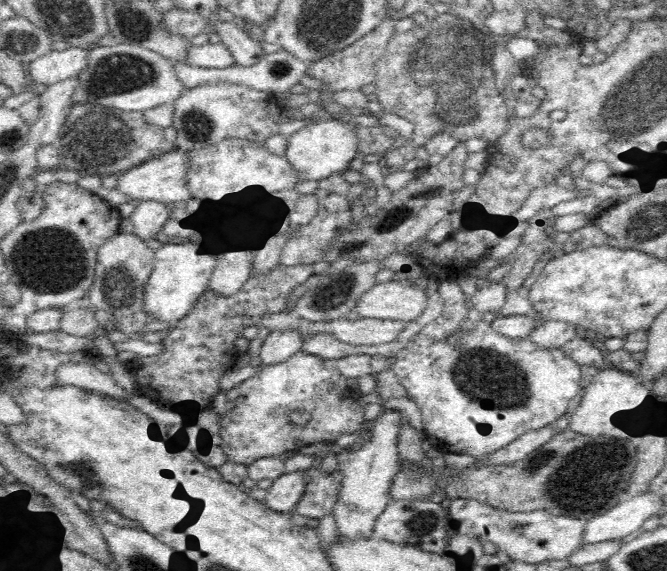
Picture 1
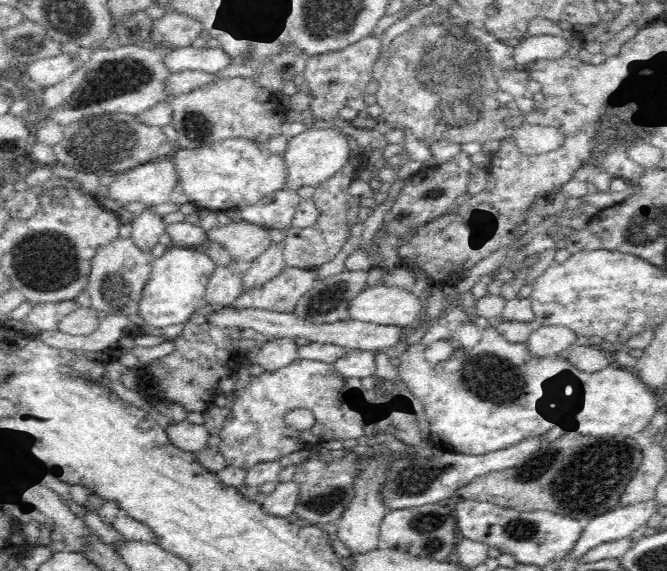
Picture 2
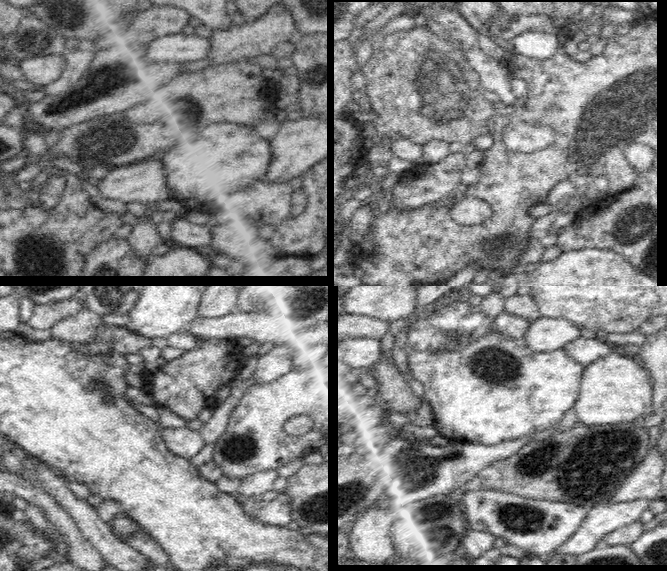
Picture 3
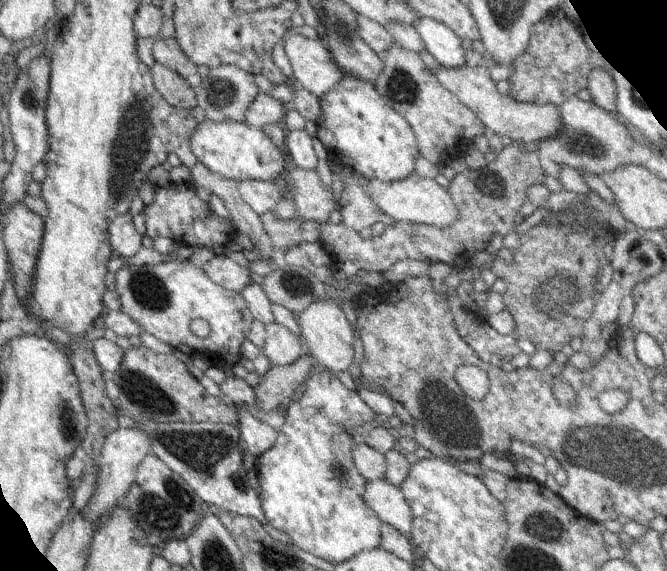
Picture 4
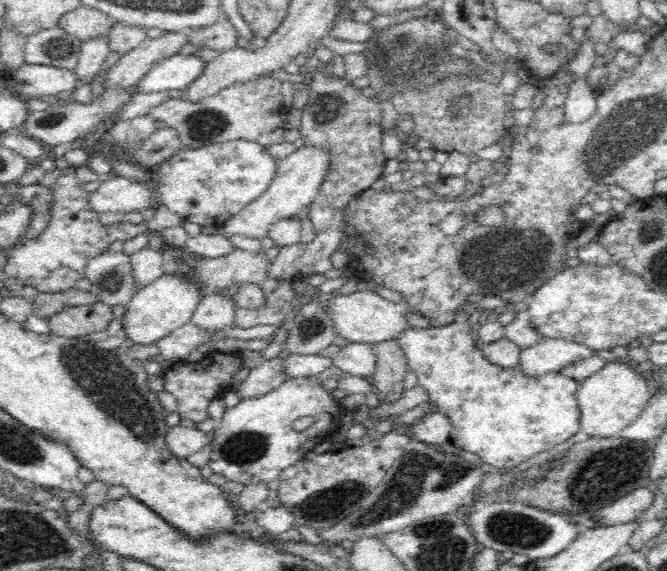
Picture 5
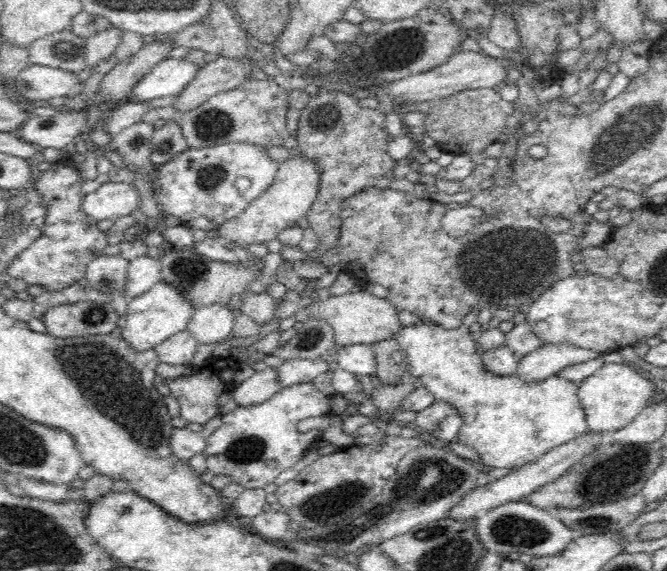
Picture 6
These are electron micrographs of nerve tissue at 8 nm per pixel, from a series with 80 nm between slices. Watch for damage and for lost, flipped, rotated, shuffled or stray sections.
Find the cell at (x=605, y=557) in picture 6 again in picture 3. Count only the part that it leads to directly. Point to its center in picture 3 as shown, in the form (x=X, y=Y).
(x=602, y=520)

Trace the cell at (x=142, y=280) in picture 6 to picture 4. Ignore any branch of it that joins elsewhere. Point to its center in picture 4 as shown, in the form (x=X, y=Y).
(x=264, y=110)

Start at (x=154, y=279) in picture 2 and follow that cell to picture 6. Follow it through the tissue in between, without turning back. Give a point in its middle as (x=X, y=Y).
(x=163, y=313)

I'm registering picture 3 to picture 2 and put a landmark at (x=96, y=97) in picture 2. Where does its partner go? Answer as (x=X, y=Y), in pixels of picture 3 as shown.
(x=92, y=92)

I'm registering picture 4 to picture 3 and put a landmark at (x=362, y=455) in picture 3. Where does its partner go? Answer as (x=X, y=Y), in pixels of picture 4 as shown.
(x=195, y=390)

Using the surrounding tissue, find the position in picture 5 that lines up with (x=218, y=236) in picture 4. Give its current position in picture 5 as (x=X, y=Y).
(x=232, y=359)

